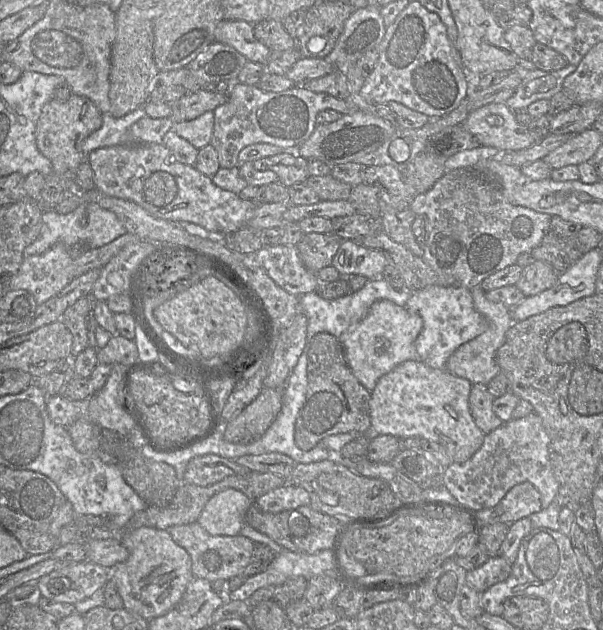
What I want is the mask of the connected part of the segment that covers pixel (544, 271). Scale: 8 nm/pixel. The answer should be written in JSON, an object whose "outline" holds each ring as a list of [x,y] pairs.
{"outline":[[[537,260],[523,268],[515,286],[527,298],[552,287],[558,277],[559,274],[550,264]]]}

